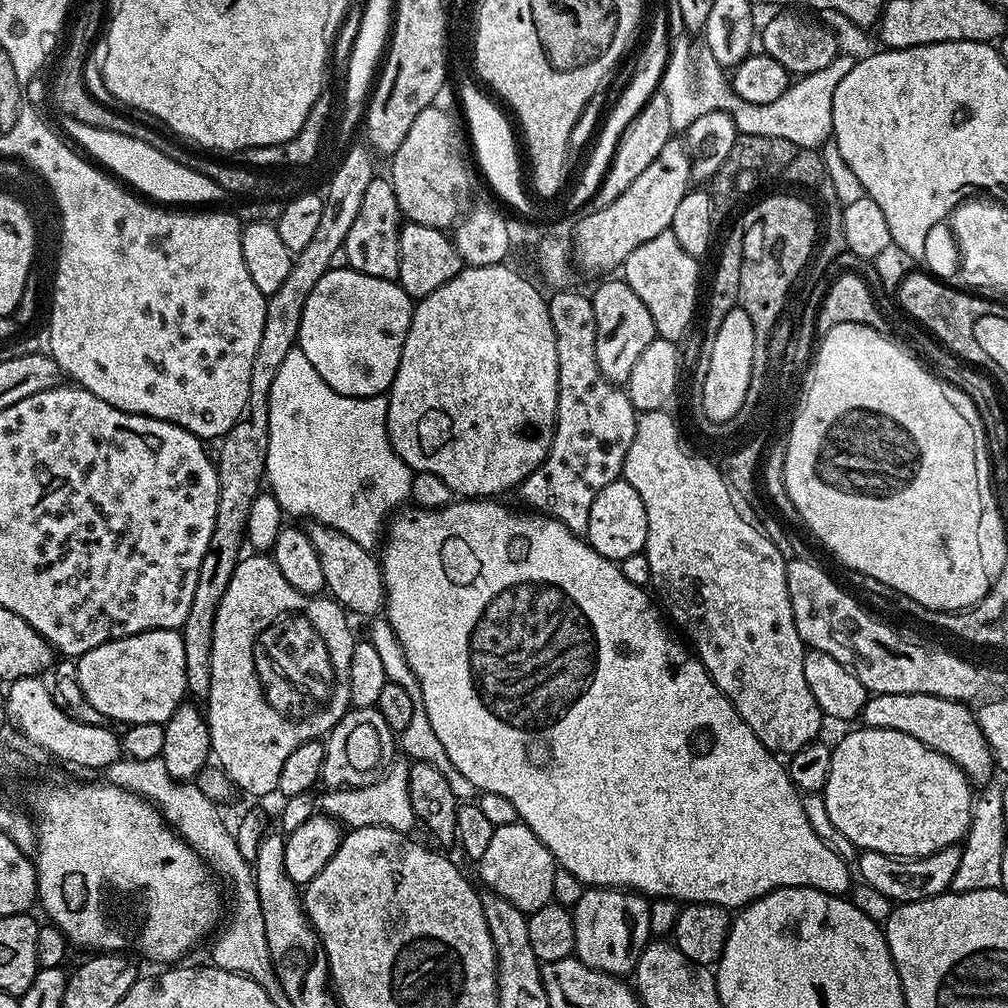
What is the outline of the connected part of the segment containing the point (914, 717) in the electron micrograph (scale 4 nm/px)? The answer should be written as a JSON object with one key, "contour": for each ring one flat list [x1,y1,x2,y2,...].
{"contour":[[882,694,869,695,864,703,862,724,866,728,885,728,910,734,926,746,946,754,968,775,973,785,983,786,994,776,992,751,976,721,976,713,967,703,947,700,930,694]]}

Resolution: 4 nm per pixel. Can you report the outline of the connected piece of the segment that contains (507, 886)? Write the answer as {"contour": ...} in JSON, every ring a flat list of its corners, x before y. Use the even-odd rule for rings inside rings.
{"contour":[[523,822,510,826,498,826,487,845,486,854,478,861,480,880,487,891,506,898,526,914,531,914,546,906,552,900,556,859,546,850,546,846]]}

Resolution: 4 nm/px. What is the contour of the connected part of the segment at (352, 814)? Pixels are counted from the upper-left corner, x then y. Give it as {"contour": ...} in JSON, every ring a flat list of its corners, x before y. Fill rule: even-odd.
{"contour":[[393,763,388,773,370,786,321,791,321,796,320,794,318,796,319,811,348,830,378,826,379,828,389,828,395,832,411,833,413,831,411,828,417,827,418,821,414,814,414,806,410,806,409,765,400,763]]}

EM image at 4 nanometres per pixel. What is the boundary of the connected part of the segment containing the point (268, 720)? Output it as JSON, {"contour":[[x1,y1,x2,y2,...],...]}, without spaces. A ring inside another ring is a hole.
{"contour":[[245,555,236,565,217,606,213,650,210,654,210,692,206,701,206,719,208,724,218,724,218,738,212,743,215,763,239,791,241,788,252,796,268,796,278,789,278,778,282,774,282,766,286,766,286,758,290,758,290,754,294,754,294,750,298,750,302,742,327,737,349,710,350,654,354,635,352,636,352,628,348,625,349,613,335,600,324,594,307,596,294,590,294,586,290,586,290,582,282,578,282,570,278,570,271,555,248,555,252,556],[288,620,304,620,322,642,324,652,316,652,314,648,312,660,308,660,308,672,288,670,288,654,272,654,272,662,268,658,270,652,264,644,264,636,272,628],[280,686,288,686,288,702,286,706,278,706,276,716,276,700,272,692,284,690]]}

